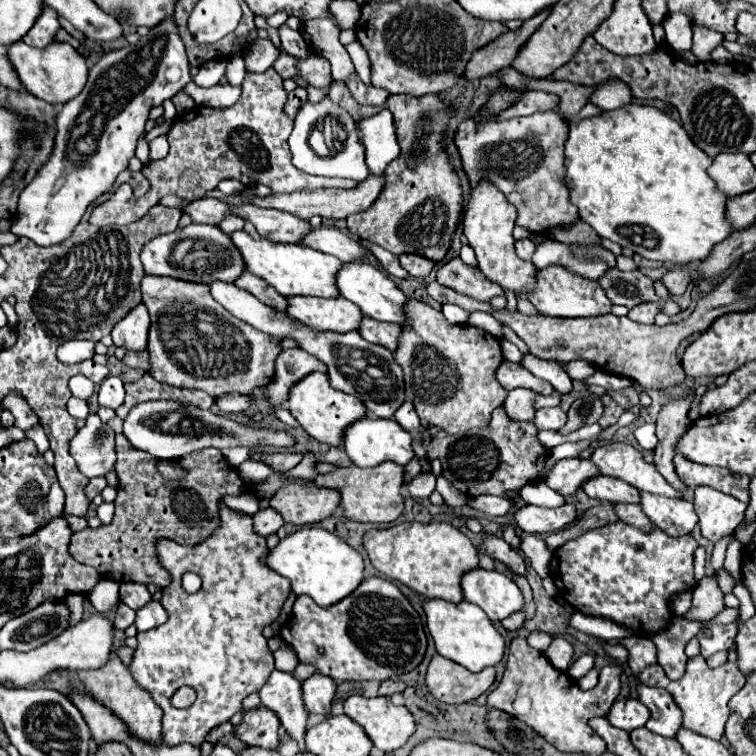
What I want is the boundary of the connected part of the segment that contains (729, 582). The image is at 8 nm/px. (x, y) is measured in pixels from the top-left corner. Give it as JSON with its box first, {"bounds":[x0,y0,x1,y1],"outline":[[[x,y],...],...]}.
{"bounds":[718,567,734,593],"outline":[[[724,567],[718,571],[718,585],[720,585],[720,589],[722,589],[724,593],[730,593],[732,587],[734,587],[734,577],[732,577]]]}

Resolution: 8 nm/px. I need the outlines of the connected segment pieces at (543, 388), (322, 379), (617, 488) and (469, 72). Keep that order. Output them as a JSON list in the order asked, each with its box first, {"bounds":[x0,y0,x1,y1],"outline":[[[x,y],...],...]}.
[{"bounds":[496,361,554,395],"outline":[[[502,361],[500,367],[496,369],[496,379],[498,383],[506,389],[506,391],[512,391],[516,387],[526,387],[526,389],[532,389],[532,391],[538,391],[542,395],[550,395],[554,389],[550,383],[534,377],[528,369],[524,369],[520,363],[512,363],[512,361]]]},{"bounds":[288,373,366,447],"outline":[[[310,373],[308,377],[296,381],[296,385],[290,389],[288,403],[290,403],[290,413],[296,417],[296,421],[302,425],[302,429],[308,435],[312,435],[320,443],[328,443],[334,447],[340,445],[344,427],[366,415],[364,403],[354,395],[346,395],[334,389],[328,383],[326,373]]]},{"bounds":[582,475,640,503],"outline":[[[600,475],[600,477],[594,477],[592,481],[584,481],[582,489],[588,497],[602,499],[608,503],[638,503],[640,501],[636,487],[608,475]]]},{"bounds":[464,11,548,81],"outline":[[[548,11],[524,21],[520,29],[508,31],[508,33],[500,35],[498,39],[494,39],[492,43],[488,43],[486,47],[472,53],[472,57],[466,65],[466,71],[464,71],[464,79],[472,81],[472,79],[478,79],[478,77],[498,71],[498,69],[508,67],[514,61],[514,57],[518,55],[520,47],[530,39],[530,35],[546,19],[546,15],[548,15]]]}]

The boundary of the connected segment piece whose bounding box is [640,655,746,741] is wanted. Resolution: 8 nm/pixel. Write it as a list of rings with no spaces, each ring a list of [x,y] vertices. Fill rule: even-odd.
[[[696,655],[692,659],[688,659],[688,665],[686,665],[686,673],[672,681],[666,677],[664,669],[660,665],[650,665],[648,669],[644,669],[640,673],[640,679],[646,683],[646,685],[654,685],[654,687],[662,687],[666,689],[676,705],[682,709],[684,713],[684,727],[692,729],[694,733],[700,733],[704,737],[710,737],[710,739],[720,739],[724,735],[724,723],[730,715],[730,709],[728,709],[728,701],[730,697],[740,691],[744,687],[744,675],[738,671],[736,663],[724,663],[716,669],[710,669],[704,661],[702,655]]]

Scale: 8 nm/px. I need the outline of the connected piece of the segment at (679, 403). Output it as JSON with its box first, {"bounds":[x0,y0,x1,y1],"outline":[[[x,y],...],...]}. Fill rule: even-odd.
{"bounds":[654,393,692,497],"outline":[[[692,393],[678,397],[678,399],[670,399],[664,409],[658,415],[656,421],[656,437],[658,437],[658,445],[654,449],[654,465],[656,469],[666,477],[666,481],[674,487],[680,489],[686,497],[690,495],[690,487],[686,487],[680,477],[676,475],[672,457],[676,453],[676,441],[680,441],[680,437],[684,437],[684,433],[690,427],[690,419],[688,419],[688,409],[690,409],[690,401],[692,401]]]}

